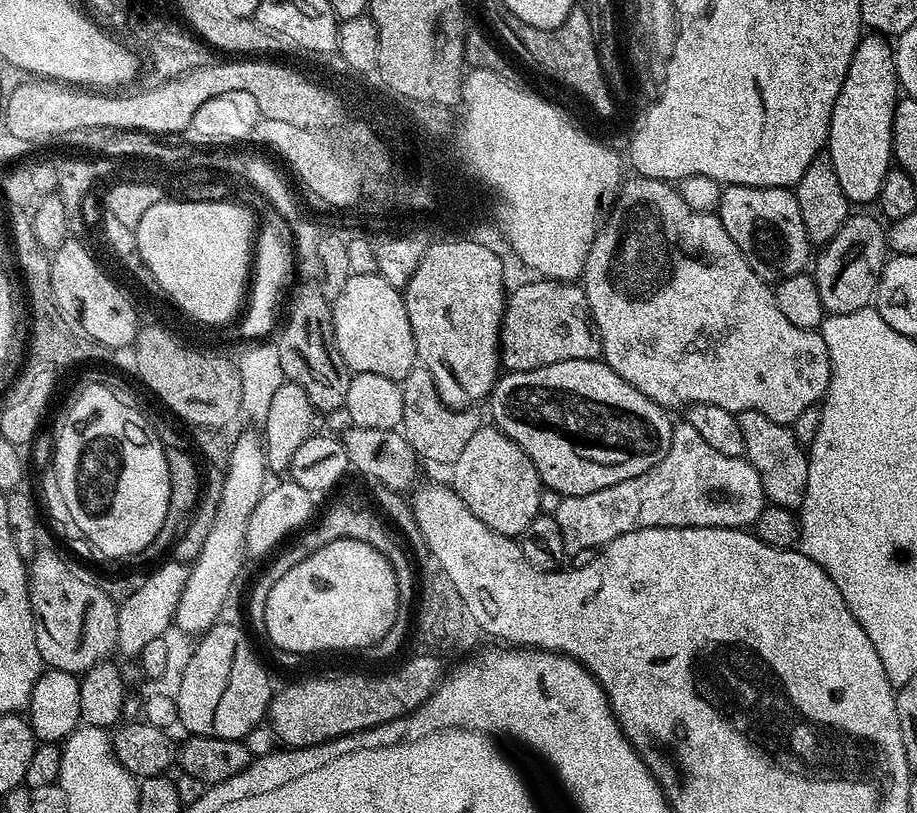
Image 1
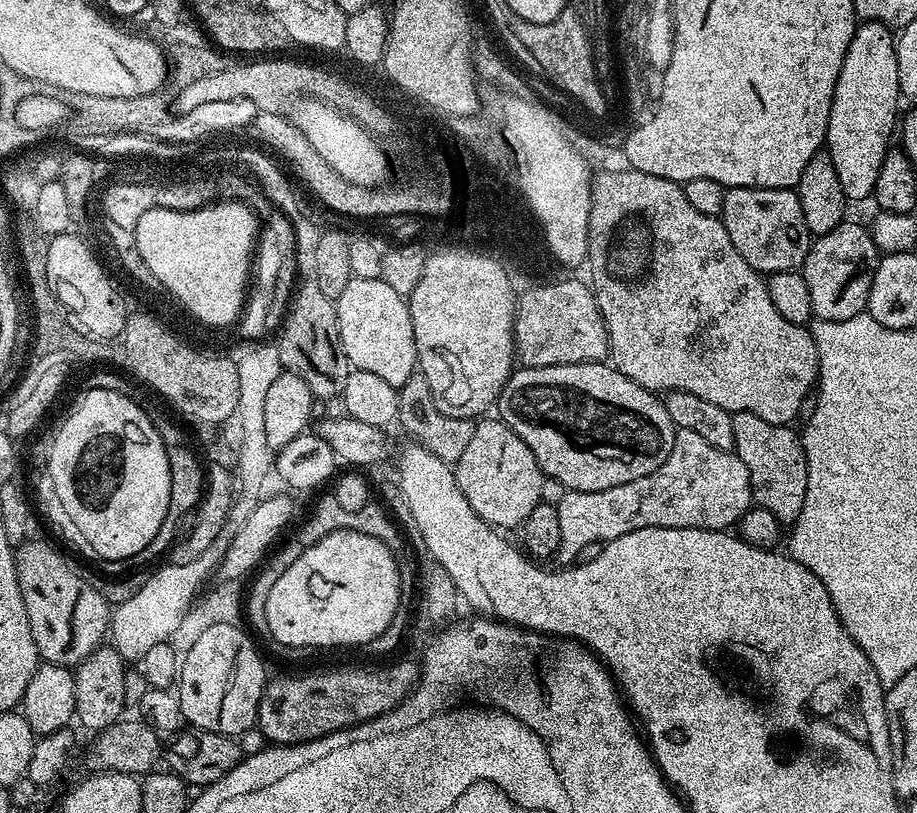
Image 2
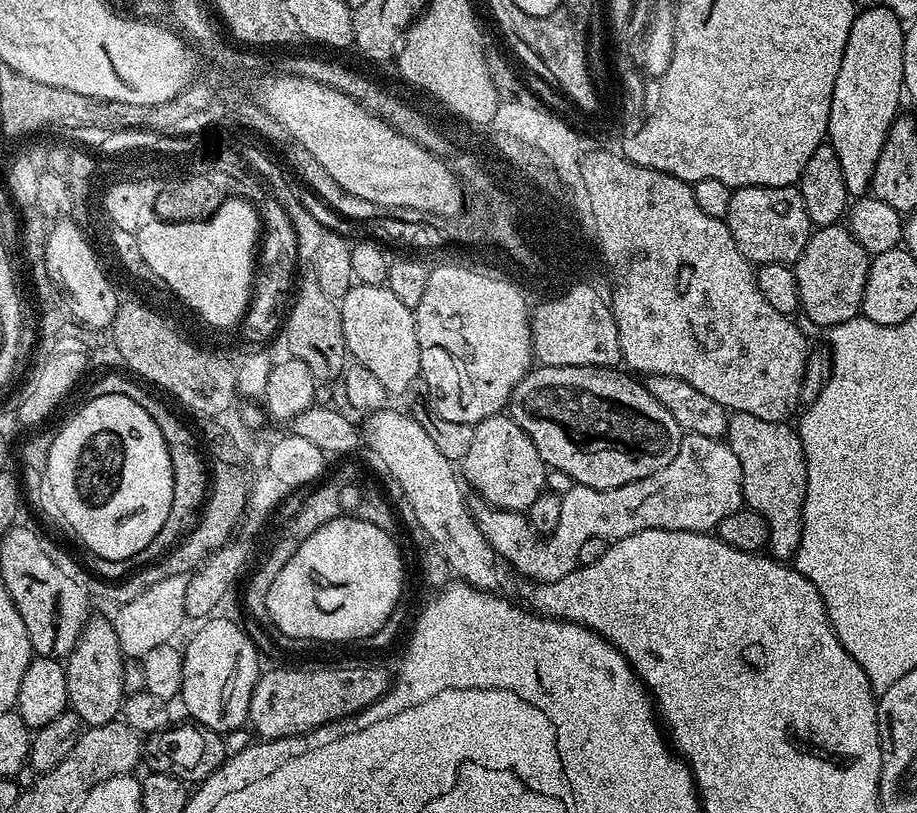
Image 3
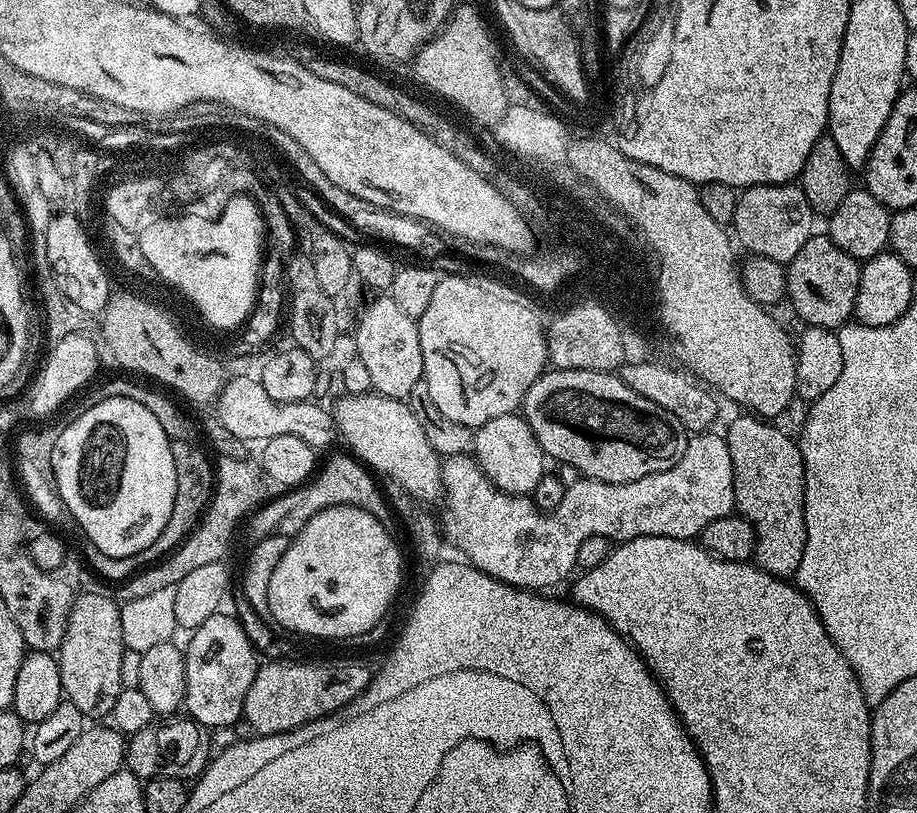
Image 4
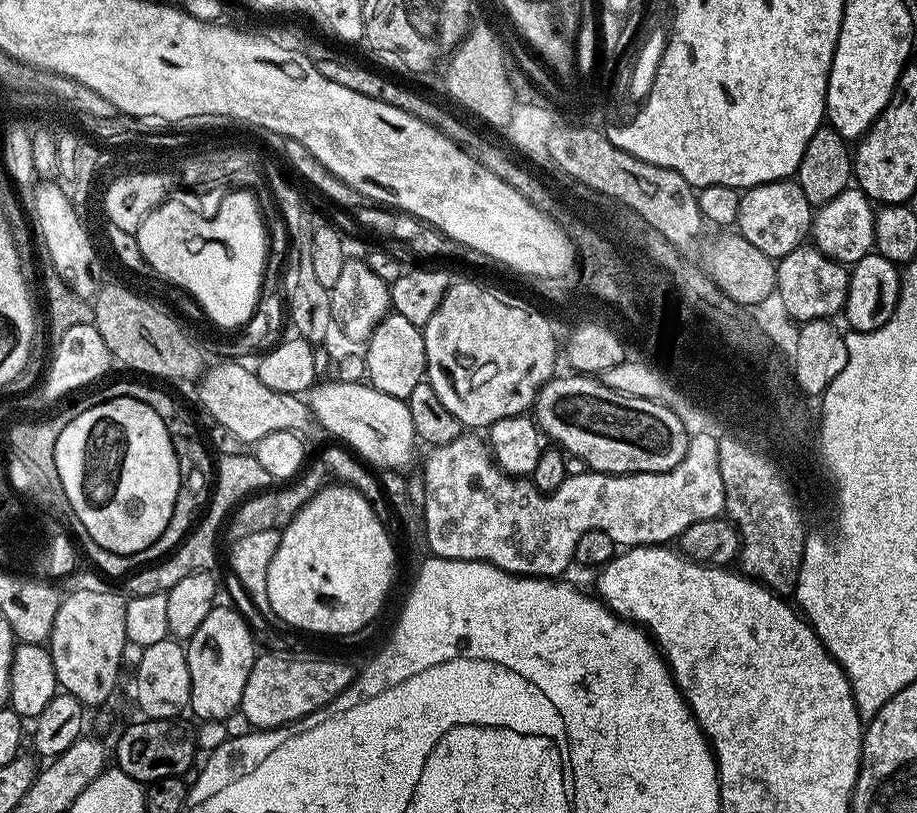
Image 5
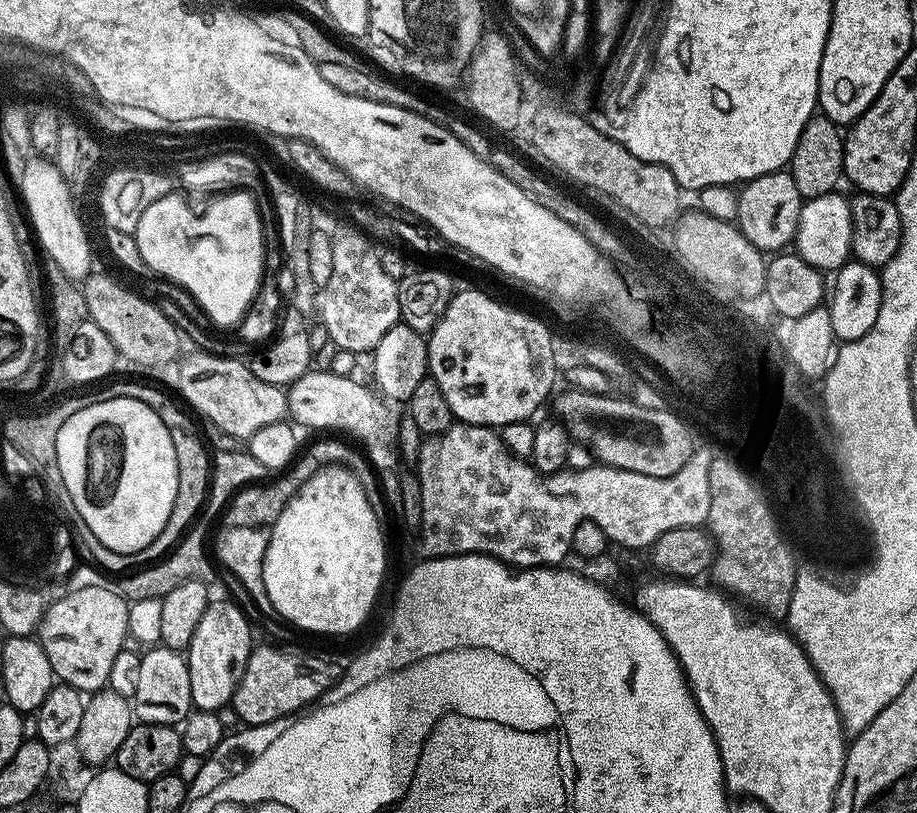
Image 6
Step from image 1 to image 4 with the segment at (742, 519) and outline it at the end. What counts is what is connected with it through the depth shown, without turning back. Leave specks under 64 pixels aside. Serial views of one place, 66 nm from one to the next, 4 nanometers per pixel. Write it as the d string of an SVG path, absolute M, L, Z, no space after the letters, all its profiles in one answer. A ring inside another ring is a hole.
M709 430L693 435L686 446L686 454L670 470L662 470L658 474L650 474L646 478L638 478L634 482L611 484L610 482L598 482L597 480L589 480L587 478L576 478L573 484L569 483L567 485L562 502L557 506L554 514L541 510L536 505L535 499L528 496L512 496L509 492L504 492L500 488L497 488L496 483L480 469L480 464L476 461L475 455L449 456L442 464L444 496L446 497L446 501L448 500L448 528L452 531L452 536L456 539L457 546L469 556L465 557L475 567L479 568L482 572L488 573L490 576L496 577L498 580L504 581L505 584L512 584L516 588L523 588L525 590L548 590L544 588L552 588L555 584L562 583L571 574L572 570L574 571L577 567L576 559L578 558L579 546L581 546L586 538L590 538L592 535L604 535L613 542L633 540L639 536L665 536L666 538L678 538L679 540L699 537L706 525L718 518L729 515L736 503L736 499L734 498L734 474L732 473L732 459L730 458L730 450L728 449L728 440L723 435L721 435L722 437L715 436L714 433L715 431Z

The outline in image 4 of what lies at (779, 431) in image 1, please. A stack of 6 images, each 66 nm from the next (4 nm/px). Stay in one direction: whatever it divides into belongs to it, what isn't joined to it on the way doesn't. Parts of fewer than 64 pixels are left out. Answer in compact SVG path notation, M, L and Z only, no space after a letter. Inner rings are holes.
M740 414L728 424L728 449L732 459L734 474L735 507L756 528L756 550L761 565L767 567L769 574L781 578L795 577L806 550L806 518L804 517L804 455L800 453L799 443L788 440L784 432L776 432L775 423L755 414Z

